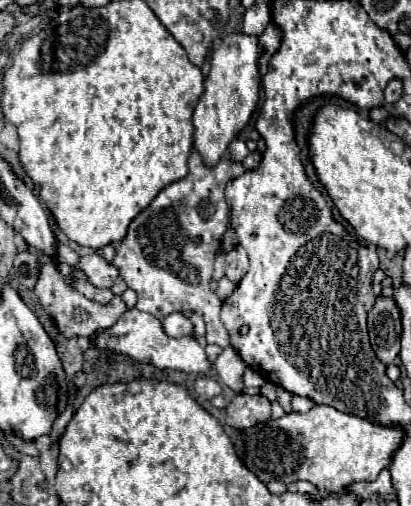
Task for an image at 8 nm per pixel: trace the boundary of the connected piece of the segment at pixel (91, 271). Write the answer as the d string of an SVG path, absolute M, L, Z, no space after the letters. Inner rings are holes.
M89 254L83 256L79 260L81 270L85 272L85 276L89 278L89 282L97 288L111 288L115 284L115 280L119 278L119 270L115 264L107 262L101 254Z

